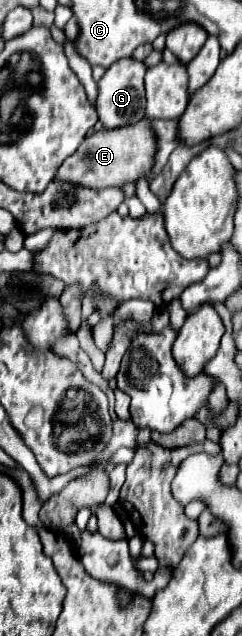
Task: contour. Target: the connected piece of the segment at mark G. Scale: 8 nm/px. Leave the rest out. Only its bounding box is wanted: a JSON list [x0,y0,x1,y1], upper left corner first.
[97,58,145,128]

